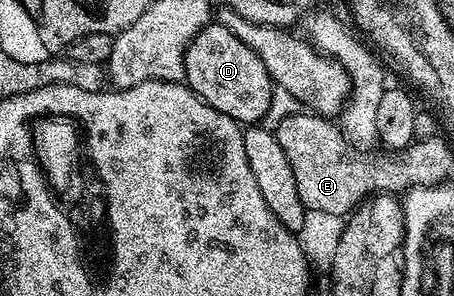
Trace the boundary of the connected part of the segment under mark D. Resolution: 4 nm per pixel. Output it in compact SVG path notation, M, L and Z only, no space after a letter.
M209 23L192 39L186 49L186 78L185 84L189 85L204 103L216 107L233 121L250 127L261 122L262 116L268 111L275 91L274 80L268 75L268 67L228 27L217 23Z

